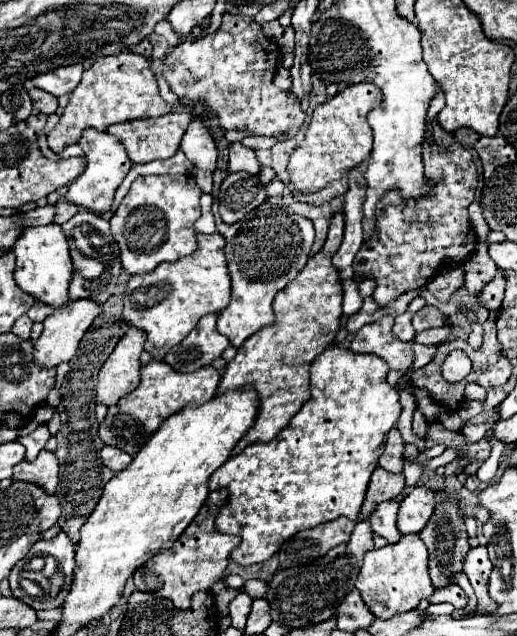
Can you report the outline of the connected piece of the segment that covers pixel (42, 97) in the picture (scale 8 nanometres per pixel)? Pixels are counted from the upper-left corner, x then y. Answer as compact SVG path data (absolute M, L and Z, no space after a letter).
M32 88L28 94L30 94L30 98L34 102L34 108L38 112L42 112L46 116L50 116L50 114L56 112L56 108L58 108L58 98L56 96L52 96L48 92L42 92L40 88Z

